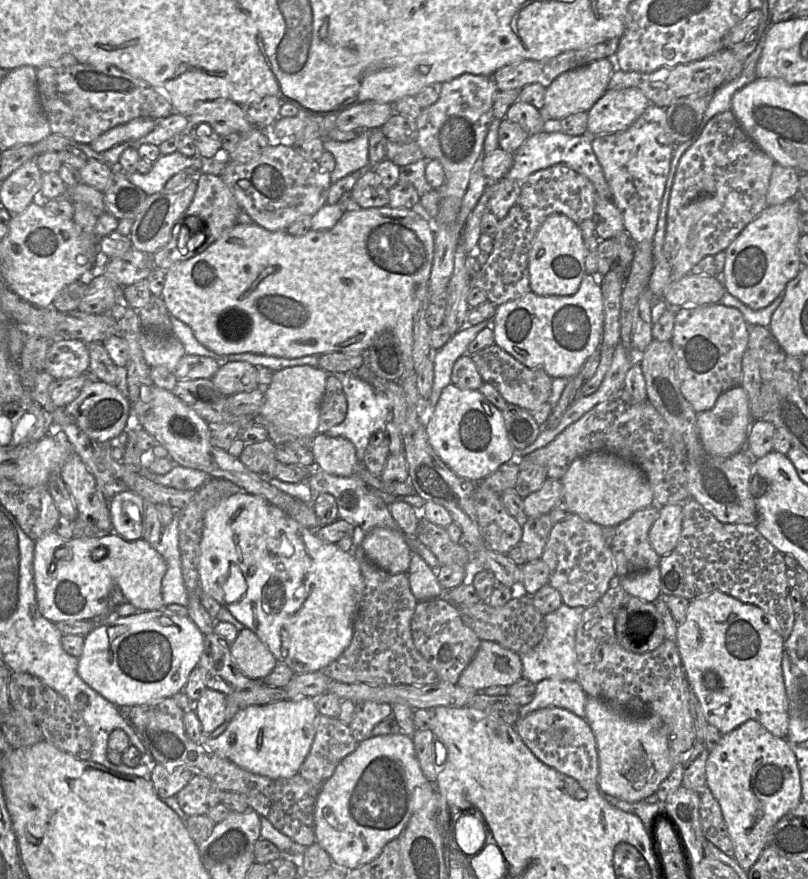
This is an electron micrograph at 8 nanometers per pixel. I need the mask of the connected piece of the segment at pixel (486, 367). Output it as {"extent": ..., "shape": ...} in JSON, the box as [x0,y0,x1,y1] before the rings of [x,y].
{"extent":[469,344,553,411],"shape":[[[496,344],[469,355],[483,381],[493,385],[508,403],[534,411],[548,402],[553,378],[542,368],[528,368]]]}

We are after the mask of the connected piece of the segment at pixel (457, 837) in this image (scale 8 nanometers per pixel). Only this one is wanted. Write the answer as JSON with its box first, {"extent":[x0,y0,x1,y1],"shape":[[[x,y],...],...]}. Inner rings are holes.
{"extent":[454,815,486,856],"shape":[[[462,815],[454,827],[454,840],[465,855],[473,856],[486,843],[485,825],[472,815]]]}

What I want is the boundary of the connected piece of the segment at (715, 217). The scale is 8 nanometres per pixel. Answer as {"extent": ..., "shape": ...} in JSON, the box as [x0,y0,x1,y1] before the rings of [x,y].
{"extent":[648,110,775,299],"shape":[[[732,110],[712,117],[698,140],[678,163],[667,212],[666,234],[659,259],[656,259],[648,284],[655,299],[673,282],[691,272],[702,258],[715,255],[730,245],[738,234],[766,207],[766,197],[775,161],[742,128]]]}

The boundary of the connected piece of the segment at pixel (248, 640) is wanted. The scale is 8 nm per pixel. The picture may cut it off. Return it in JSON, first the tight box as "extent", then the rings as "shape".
{"extent":[230,627,278,680],"shape":[[[246,627],[230,644],[230,653],[240,671],[250,679],[263,680],[278,662],[258,636]]]}

